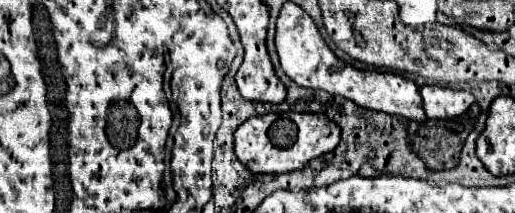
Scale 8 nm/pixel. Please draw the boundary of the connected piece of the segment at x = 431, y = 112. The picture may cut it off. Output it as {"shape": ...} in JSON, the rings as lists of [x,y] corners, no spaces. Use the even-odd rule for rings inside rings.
{"shape":[[[423,86],[421,96],[429,120],[449,120],[461,116],[475,102],[475,98],[469,92],[439,86]]]}

